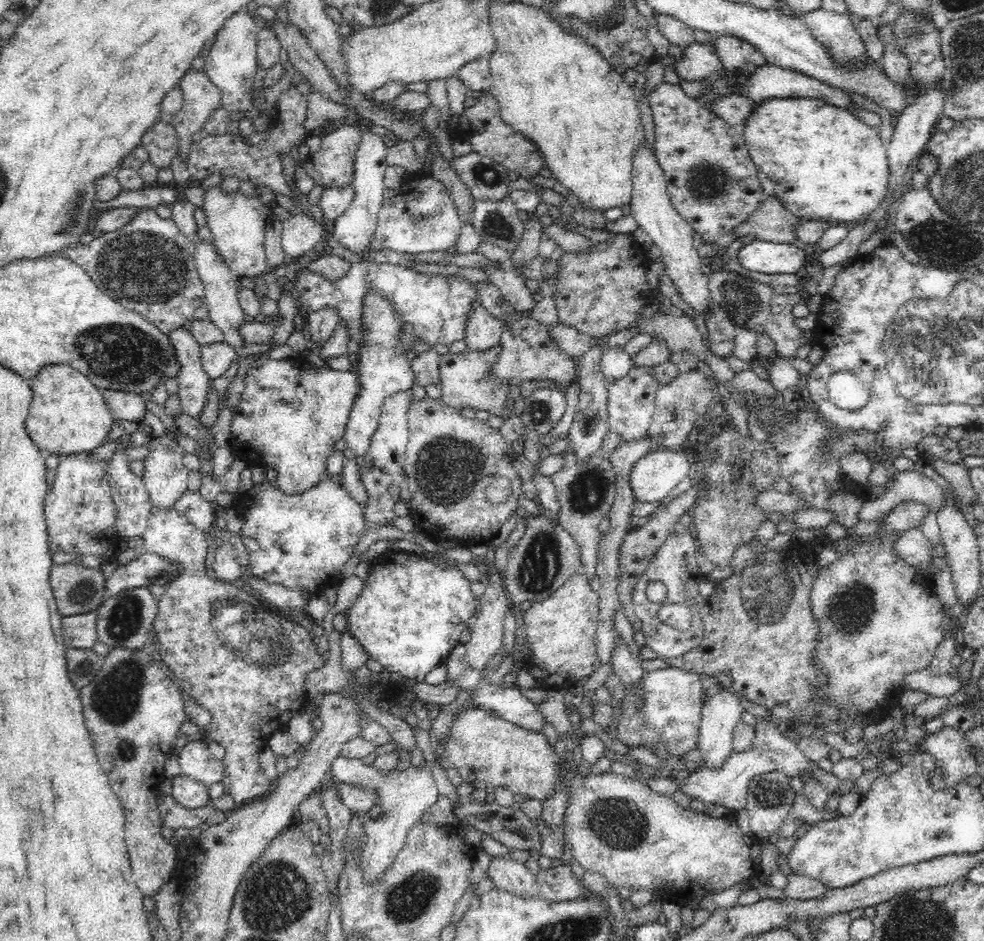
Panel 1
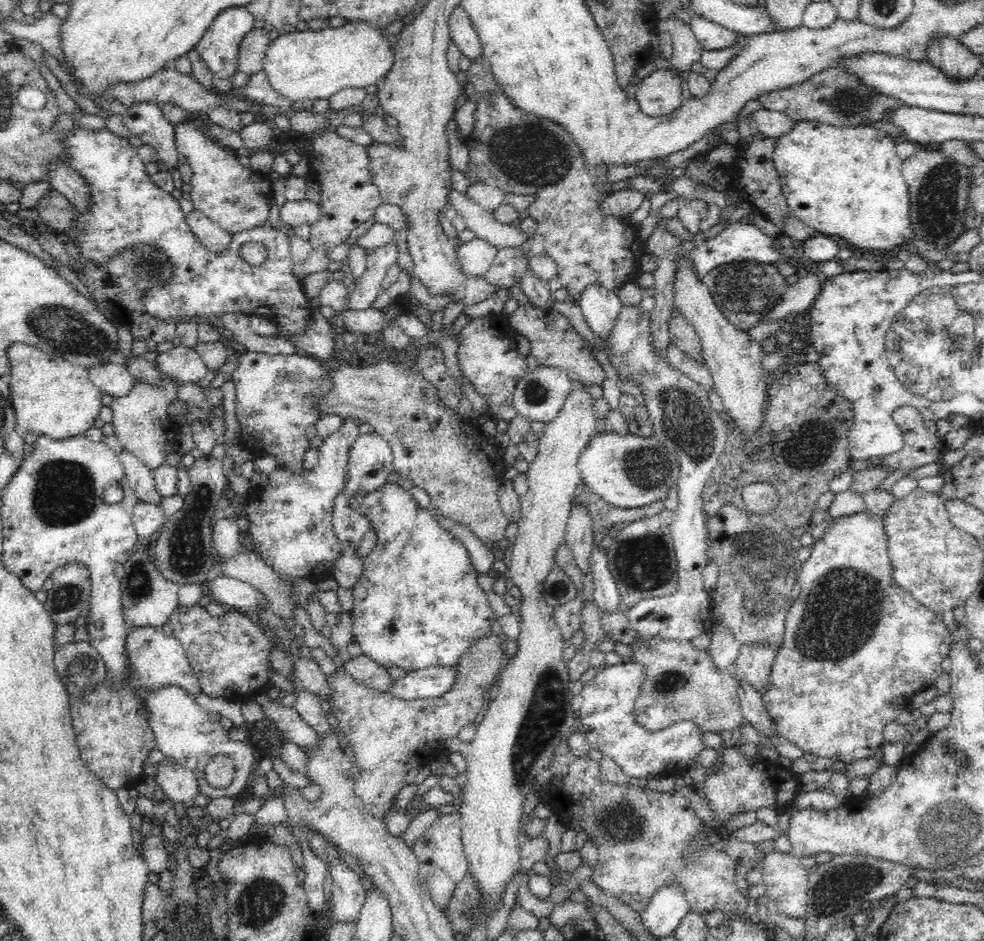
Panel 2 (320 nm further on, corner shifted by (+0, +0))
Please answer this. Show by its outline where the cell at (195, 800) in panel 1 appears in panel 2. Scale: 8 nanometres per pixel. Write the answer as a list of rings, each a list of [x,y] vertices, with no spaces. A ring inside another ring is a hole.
[[[168,757],[162,758],[156,766],[155,777],[167,803],[182,803],[188,808],[194,805],[196,796],[201,792],[196,776]]]

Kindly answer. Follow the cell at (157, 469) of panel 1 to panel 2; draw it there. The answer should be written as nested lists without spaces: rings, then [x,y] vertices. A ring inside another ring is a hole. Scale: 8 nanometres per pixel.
[[[169,377],[160,378],[158,386],[134,382],[128,394],[114,397],[111,403],[115,436],[122,448],[138,457],[146,467],[154,470],[166,462],[169,454],[177,452],[180,427],[168,416],[168,407],[176,400],[177,385]]]

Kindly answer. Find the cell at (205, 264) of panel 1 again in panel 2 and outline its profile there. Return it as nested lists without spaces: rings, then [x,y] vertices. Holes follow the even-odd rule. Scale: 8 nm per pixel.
[[[194,209],[188,213],[186,222],[194,232],[195,238],[206,246],[207,250],[218,254],[228,250],[228,245],[232,241],[232,235],[226,234],[216,223],[211,222],[202,211]]]

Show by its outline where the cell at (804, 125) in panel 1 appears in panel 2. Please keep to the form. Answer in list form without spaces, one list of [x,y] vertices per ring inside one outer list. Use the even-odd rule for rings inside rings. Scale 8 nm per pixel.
[[[798,120],[794,125],[778,136],[774,140],[774,156],[772,162],[774,168],[778,171],[779,182],[781,183],[782,194],[786,197],[790,210],[793,216],[801,220],[804,224],[814,228],[819,234],[828,237],[838,237],[845,239],[846,243],[853,249],[864,250],[895,250],[895,248],[904,248],[906,242],[910,240],[910,193],[906,184],[906,179],[901,173],[901,164],[903,160],[897,155],[895,146],[898,140],[888,134],[874,128],[873,125],[834,125],[824,121]]]

